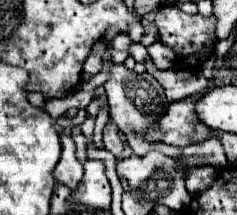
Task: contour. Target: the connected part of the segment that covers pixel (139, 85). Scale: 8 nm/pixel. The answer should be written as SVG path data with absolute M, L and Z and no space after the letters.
M112 66L110 68L110 80L104 84L106 88L106 96L108 96L108 104L110 104L110 118L112 122L126 134L126 142L132 148L132 152L136 156L144 156L150 150L158 150L164 152L166 156L178 156L178 148L164 144L164 142L150 142L146 138L150 126L154 126L162 114L168 110L168 100L164 96L164 88L160 86L160 82L156 78L152 78L150 74L136 74L134 70L128 70L126 66Z

